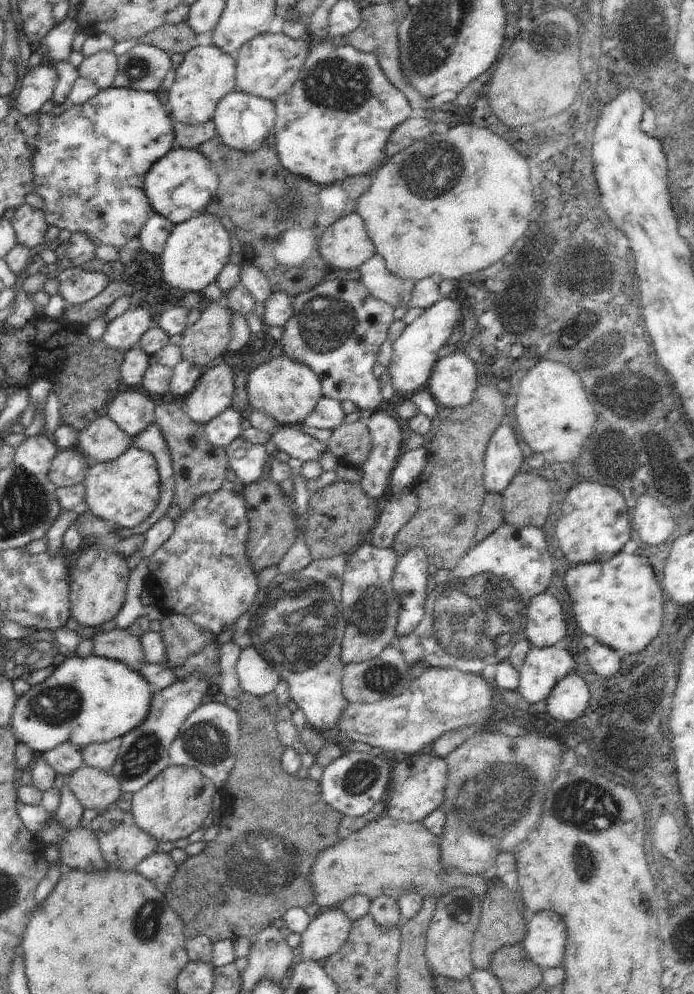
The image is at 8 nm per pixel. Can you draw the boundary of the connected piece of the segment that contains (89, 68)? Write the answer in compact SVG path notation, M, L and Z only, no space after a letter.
M100 51L85 57L78 68L80 76L89 78L96 83L100 91L105 91L113 86L117 75L118 57L110 51Z

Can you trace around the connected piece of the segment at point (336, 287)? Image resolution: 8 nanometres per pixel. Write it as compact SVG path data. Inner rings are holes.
M334 279L323 280L314 288L293 297L294 314L284 324L280 344L284 355L297 363L309 366L321 382L321 394L329 399L352 400L360 409L379 410L383 398L379 380L374 377L372 368L377 363L378 350L386 342L390 324L395 321L395 307L377 299L360 280Z

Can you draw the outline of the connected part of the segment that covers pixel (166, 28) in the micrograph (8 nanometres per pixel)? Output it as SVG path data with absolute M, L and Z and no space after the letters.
M186 21L177 25L166 23L157 30L141 36L138 41L149 45L158 44L161 49L170 54L180 53L182 55L198 45L195 30L192 30Z

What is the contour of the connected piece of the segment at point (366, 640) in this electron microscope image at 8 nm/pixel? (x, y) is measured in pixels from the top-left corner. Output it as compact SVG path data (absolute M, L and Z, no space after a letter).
M361 543L347 557L347 565L343 574L343 585L341 586L341 606L347 622L343 641L341 642L341 659L345 665L373 659L394 642L401 605L391 585L391 580L399 561L399 556L392 547L378 548L372 544Z

